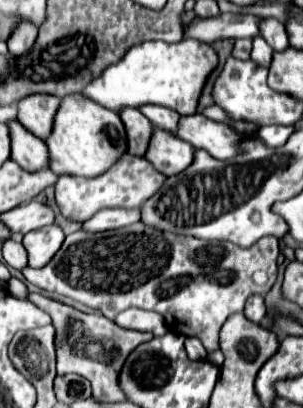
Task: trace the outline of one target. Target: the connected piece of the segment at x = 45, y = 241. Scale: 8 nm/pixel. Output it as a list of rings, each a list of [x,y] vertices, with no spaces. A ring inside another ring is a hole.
[[[47,225],[41,229],[29,231],[23,237],[23,247],[27,249],[27,255],[29,255],[29,267],[35,267],[35,269],[45,267],[51,261],[51,257],[59,251],[63,239],[65,235],[57,225]]]

